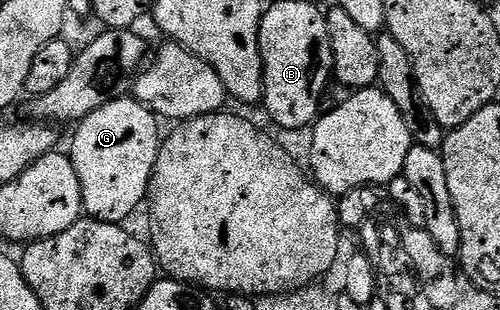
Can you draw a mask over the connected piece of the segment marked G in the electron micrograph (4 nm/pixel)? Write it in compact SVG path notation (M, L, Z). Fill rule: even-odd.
M136 97L114 98L103 108L76 123L73 143L67 147L79 176L84 213L101 222L124 223L146 201L162 139L157 137L158 117Z

